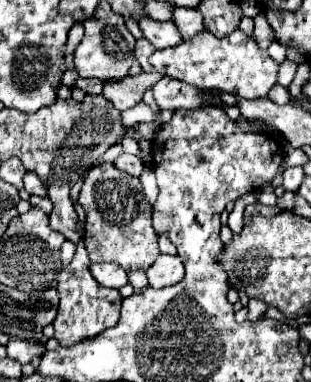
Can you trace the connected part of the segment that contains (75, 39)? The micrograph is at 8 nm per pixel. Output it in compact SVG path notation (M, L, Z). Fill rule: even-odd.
M75 22L73 28L69 30L69 40L67 40L67 48L65 48L65 64L67 64L67 68L73 68L73 52L79 46L81 38L83 38L83 24Z

